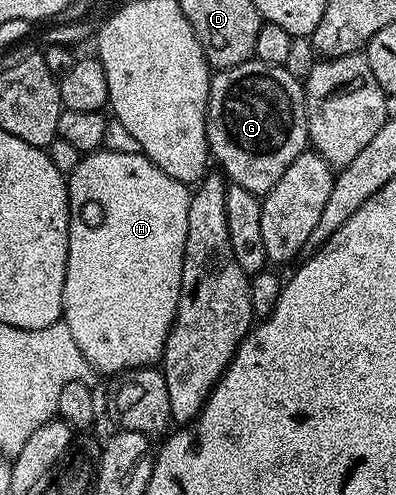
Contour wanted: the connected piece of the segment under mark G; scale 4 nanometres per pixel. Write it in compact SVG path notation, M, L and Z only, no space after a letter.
M258 59L247 60L233 68L219 69L212 76L210 82L210 90L208 91L208 113L206 114L206 138L208 139L208 150L213 161L216 160L219 171L231 183L242 186L246 190L250 190L255 196L263 197L265 192L269 192L274 186L274 182L278 182L278 178L282 178L282 174L286 174L286 166L290 166L290 162L294 162L294 158L298 158L298 154L302 154L309 147L308 142L308 111L304 108L304 86L292 72L287 72L287 67L278 64L267 64Z

